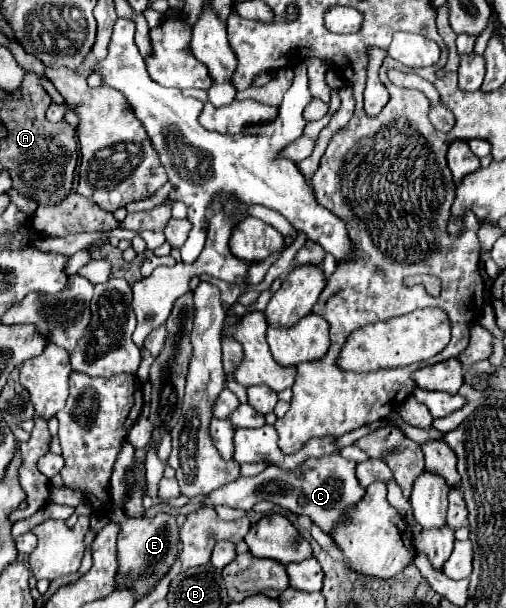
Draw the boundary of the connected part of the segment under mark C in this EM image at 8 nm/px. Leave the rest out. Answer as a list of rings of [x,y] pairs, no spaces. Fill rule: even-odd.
[[[331,454],[323,458],[309,458],[295,470],[283,470],[277,466],[269,466],[255,478],[245,478],[245,480],[235,480],[229,482],[215,492],[211,492],[201,504],[203,506],[231,506],[231,508],[241,508],[241,510],[251,510],[257,502],[269,500],[285,510],[291,510],[295,514],[305,514],[309,516],[315,524],[321,526],[325,534],[329,534],[329,528],[337,522],[343,520],[343,512],[349,504],[355,504],[355,500],[361,500],[365,496],[365,488],[359,484],[355,476],[355,466],[351,460],[345,460],[341,454]]]

